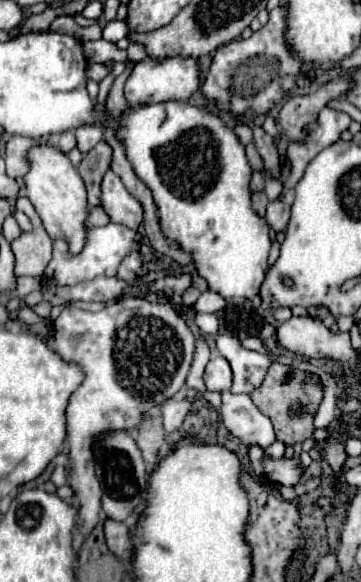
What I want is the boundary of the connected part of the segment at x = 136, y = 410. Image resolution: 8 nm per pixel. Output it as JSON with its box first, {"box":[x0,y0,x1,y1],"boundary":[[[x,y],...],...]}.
{"box":[52,299,196,535],"boundary":[[[120,299],[116,305],[106,305],[102,311],[82,311],[76,307],[66,307],[60,317],[52,323],[56,351],[62,359],[80,363],[84,367],[86,379],[72,393],[66,421],[68,421],[68,457],[70,457],[70,477],[74,493],[80,497],[80,515],[84,519],[82,533],[88,535],[92,527],[98,523],[102,511],[102,489],[94,471],[94,443],[106,433],[126,431],[132,433],[140,427],[140,423],[148,417],[152,407],[160,407],[164,401],[176,397],[176,393],[184,387],[186,375],[190,371],[190,363],[196,351],[196,339],[182,319],[182,315],[174,309],[170,301],[152,303],[146,299]]]}

